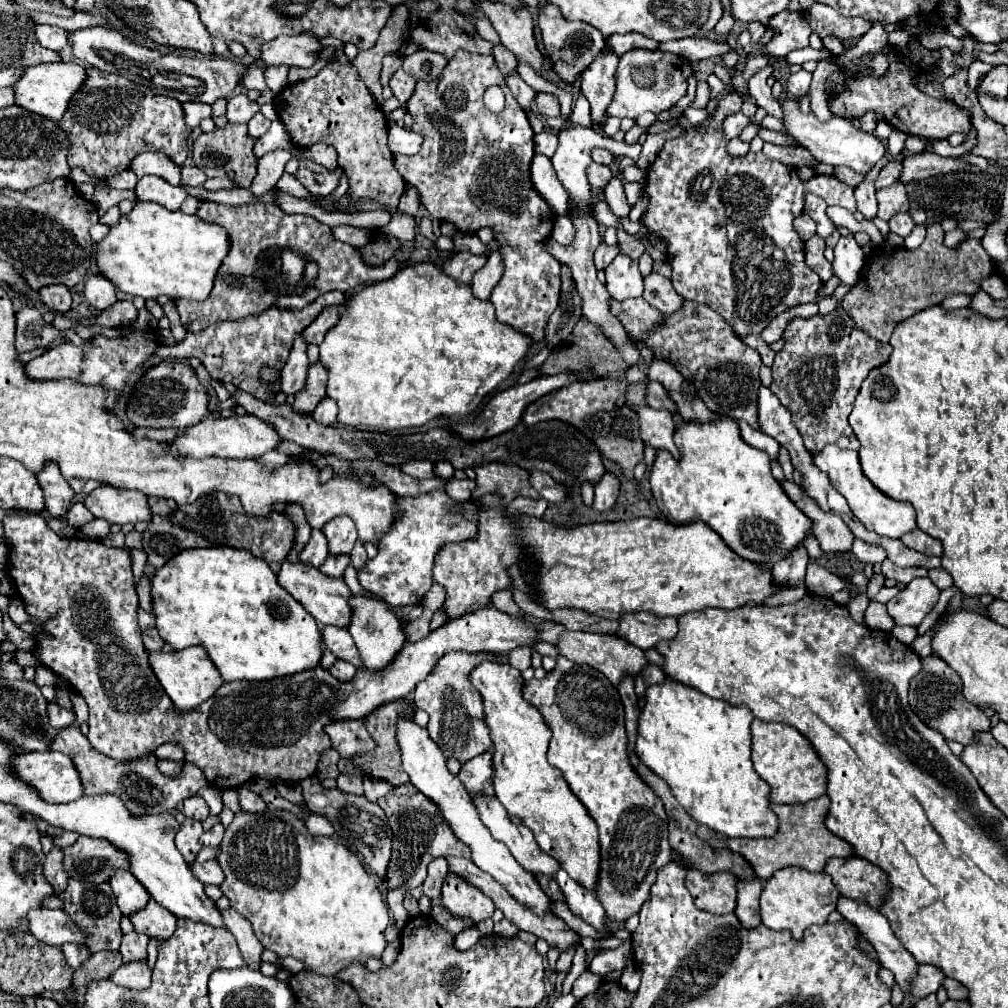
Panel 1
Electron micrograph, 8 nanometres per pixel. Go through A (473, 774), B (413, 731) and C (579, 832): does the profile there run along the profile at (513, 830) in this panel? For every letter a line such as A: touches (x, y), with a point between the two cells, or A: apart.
A: touches (484, 795)
B: touches (500, 841)
C: touches (540, 847)

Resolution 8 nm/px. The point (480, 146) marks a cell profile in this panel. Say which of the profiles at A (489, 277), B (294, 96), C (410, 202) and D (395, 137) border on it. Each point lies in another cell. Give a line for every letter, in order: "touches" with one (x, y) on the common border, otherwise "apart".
A: touches (501, 275)
B: touches (398, 170)
C: touches (416, 189)
D: touches (420, 145)

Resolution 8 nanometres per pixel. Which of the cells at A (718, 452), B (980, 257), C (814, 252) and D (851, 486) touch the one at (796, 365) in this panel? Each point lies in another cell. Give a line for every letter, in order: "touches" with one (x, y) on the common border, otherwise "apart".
A: apart
B: touches (861, 328)
C: apart
D: touches (836, 445)

